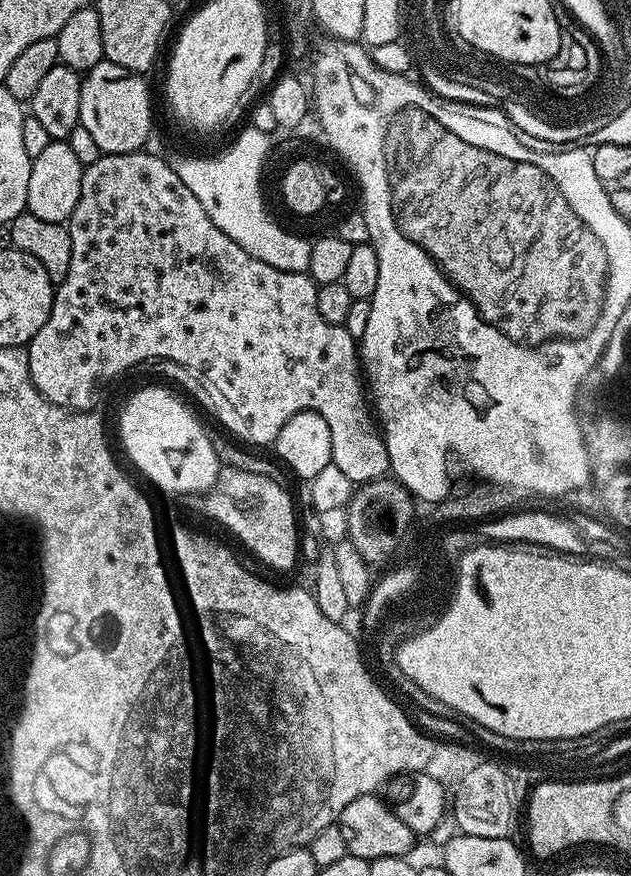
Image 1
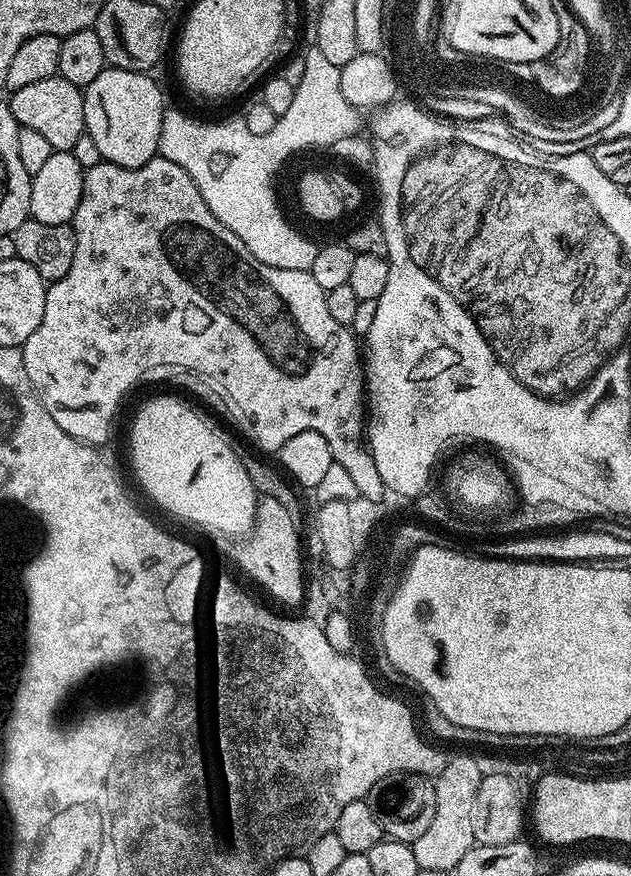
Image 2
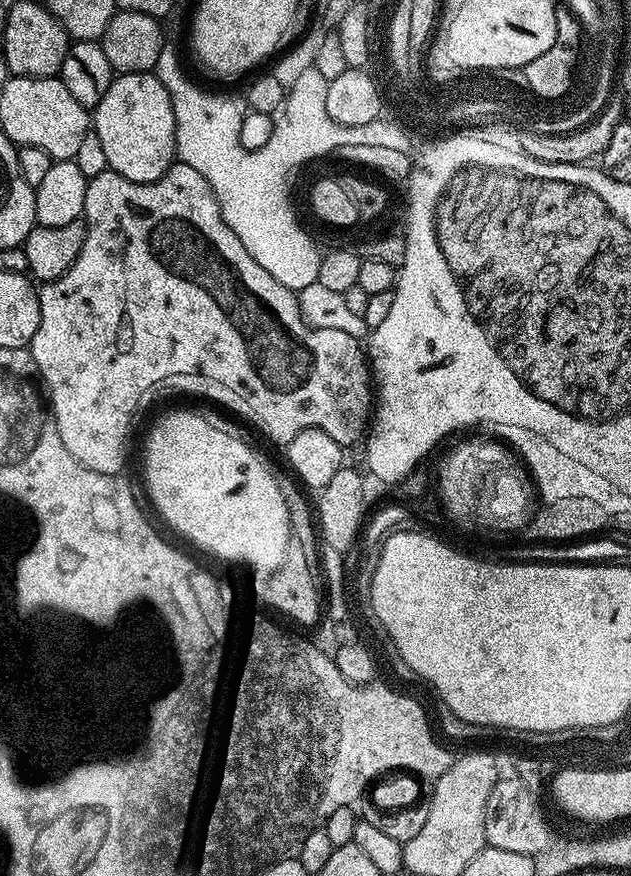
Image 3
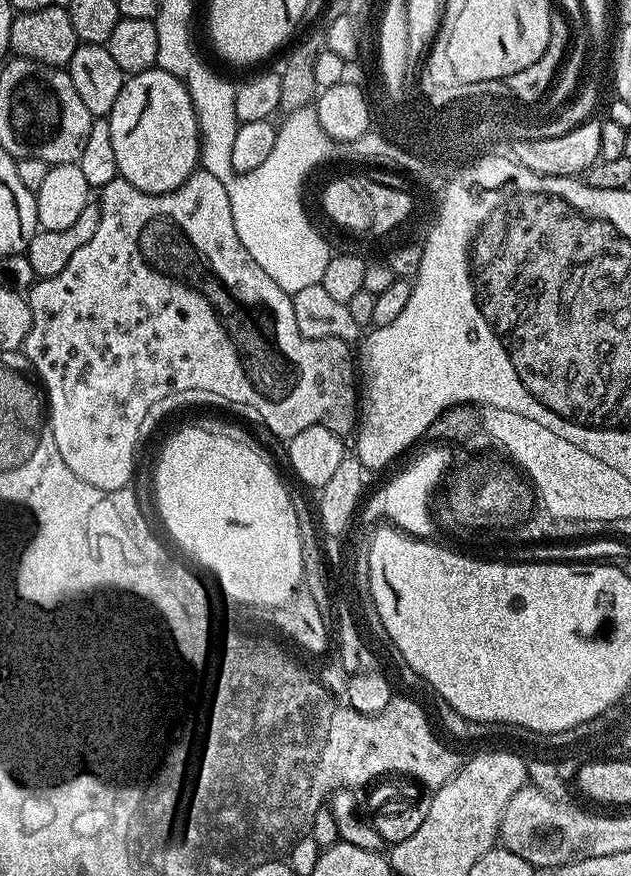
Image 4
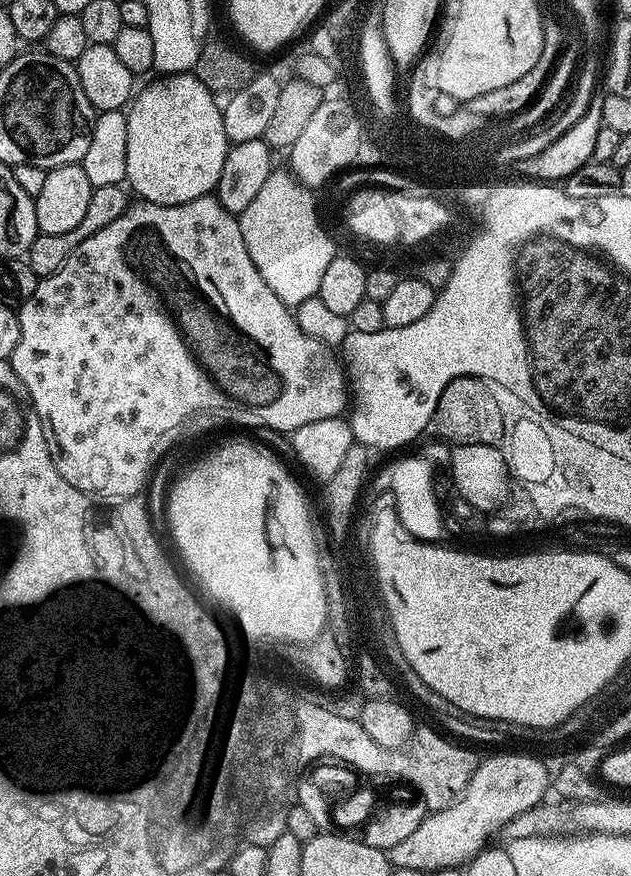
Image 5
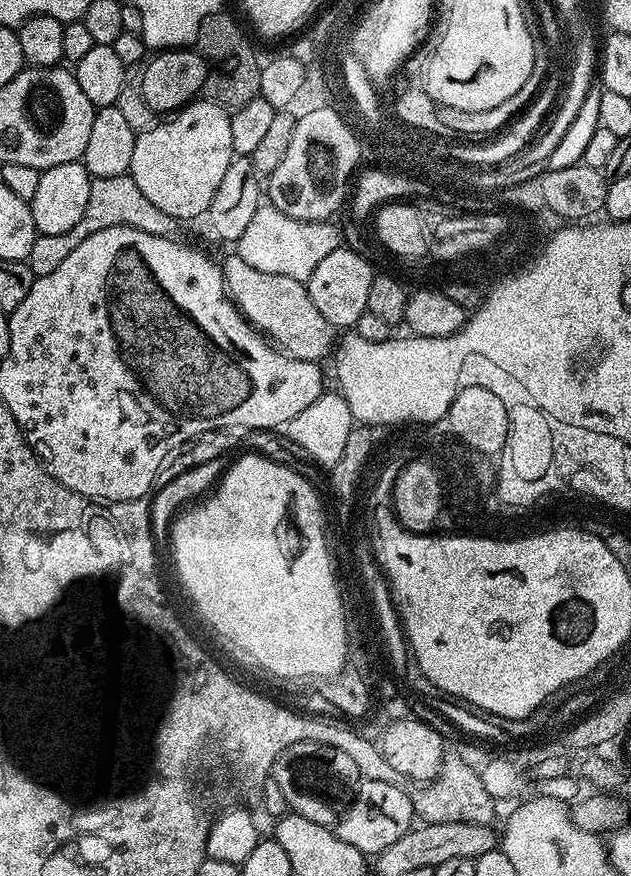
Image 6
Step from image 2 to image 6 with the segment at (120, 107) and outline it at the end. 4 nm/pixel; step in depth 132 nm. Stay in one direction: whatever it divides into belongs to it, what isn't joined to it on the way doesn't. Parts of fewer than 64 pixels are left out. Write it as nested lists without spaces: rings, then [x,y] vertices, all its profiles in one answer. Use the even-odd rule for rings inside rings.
[[[196,98],[165,120],[168,120],[165,124],[156,124],[149,132],[141,131],[137,135],[128,172],[138,182],[138,190],[162,214],[170,214],[178,222],[203,217],[234,157],[230,146],[229,109],[212,99]]]

